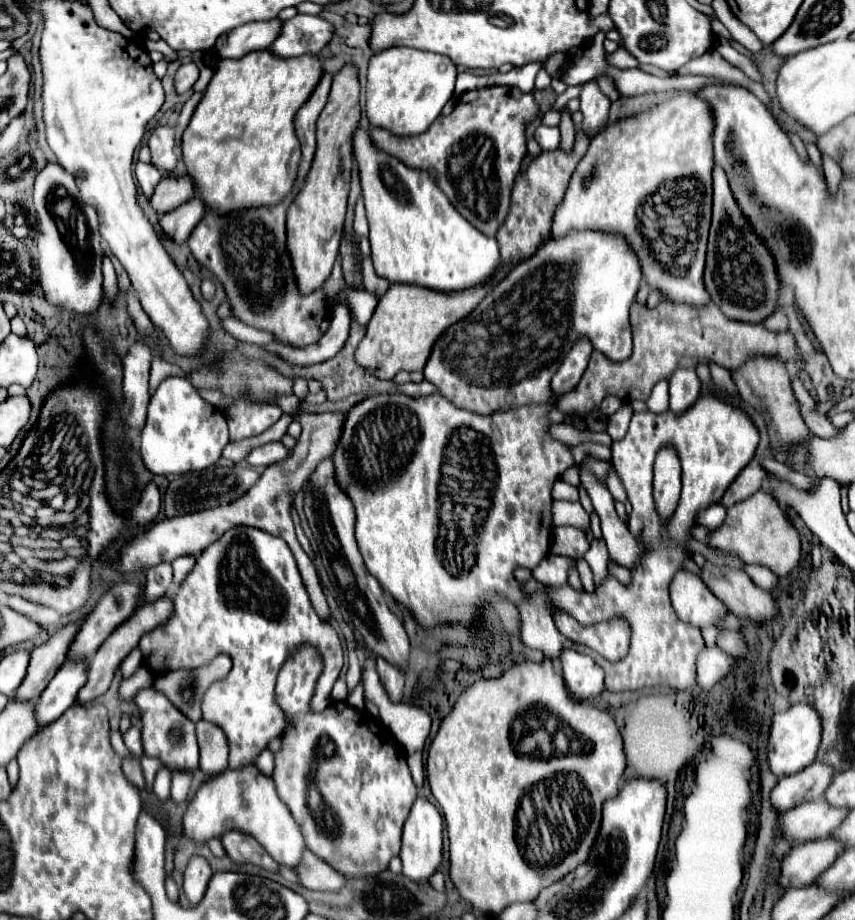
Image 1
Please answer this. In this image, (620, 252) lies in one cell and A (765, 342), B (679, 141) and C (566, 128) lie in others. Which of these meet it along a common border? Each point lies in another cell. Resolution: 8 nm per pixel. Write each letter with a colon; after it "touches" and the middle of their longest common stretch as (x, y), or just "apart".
A: touches (631, 333)
B: touches (611, 234)
C: apart

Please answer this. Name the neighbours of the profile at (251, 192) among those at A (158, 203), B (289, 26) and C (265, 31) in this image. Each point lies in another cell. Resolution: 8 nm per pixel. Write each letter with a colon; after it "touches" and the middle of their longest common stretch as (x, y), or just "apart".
A: touches (192, 183)
B: touches (290, 57)
C: touches (244, 56)

